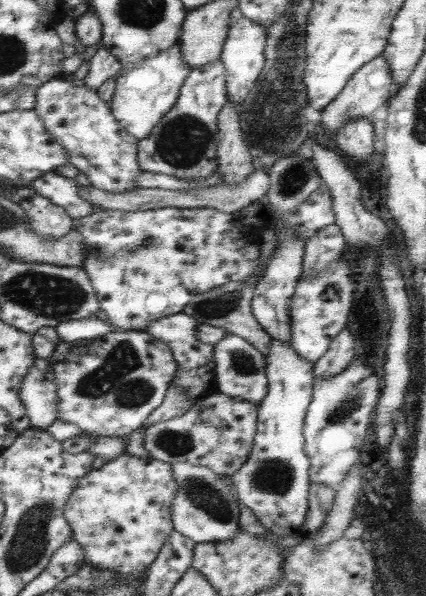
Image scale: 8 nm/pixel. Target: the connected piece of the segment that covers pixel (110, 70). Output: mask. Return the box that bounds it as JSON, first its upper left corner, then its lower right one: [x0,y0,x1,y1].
[81,46,123,90]

